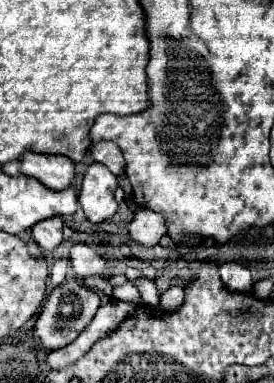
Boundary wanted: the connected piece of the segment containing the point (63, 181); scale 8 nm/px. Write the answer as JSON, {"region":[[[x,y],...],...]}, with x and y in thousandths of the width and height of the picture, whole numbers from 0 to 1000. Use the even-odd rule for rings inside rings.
{"region":[[[88,402],[80,454],[146,470],[168,491],[234,496],[277,465],[277,428],[241,407],[168,407],[168,402]]]}

